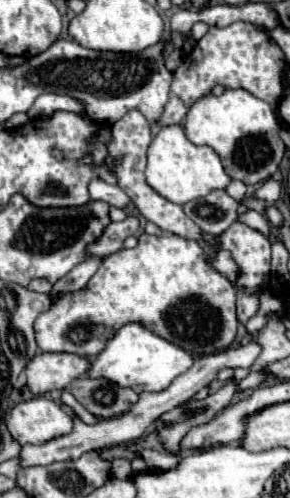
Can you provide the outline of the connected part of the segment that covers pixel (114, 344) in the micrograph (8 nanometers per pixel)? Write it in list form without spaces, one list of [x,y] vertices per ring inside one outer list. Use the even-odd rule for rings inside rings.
[[[127,323],[115,335],[107,341],[105,349],[91,361],[87,375],[97,379],[109,379],[121,387],[131,387],[133,391],[161,391],[169,387],[169,383],[185,373],[193,365],[193,357],[187,351],[181,351],[181,347],[153,335],[151,331],[145,331],[139,323]]]

